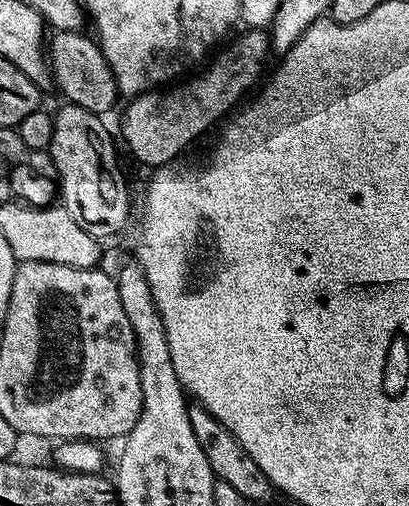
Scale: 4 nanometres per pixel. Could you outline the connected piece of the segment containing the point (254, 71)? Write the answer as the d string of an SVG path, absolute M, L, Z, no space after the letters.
M263 30L255 31L259 32L247 32L240 40L233 41L215 61L212 59L202 69L204 72L196 80L191 80L188 84L183 84L180 88L175 88L172 92L165 93L163 97L155 96L159 94L144 94L134 97L128 103L131 105L123 112L123 140L127 143L128 150L141 163L155 164L154 166L170 165L176 159L174 156L178 152L185 151L202 132L209 131L215 123L218 125L236 107L234 104L250 90L251 83L258 78L259 71L262 70L263 63L267 60L267 52L269 53L268 33Z

